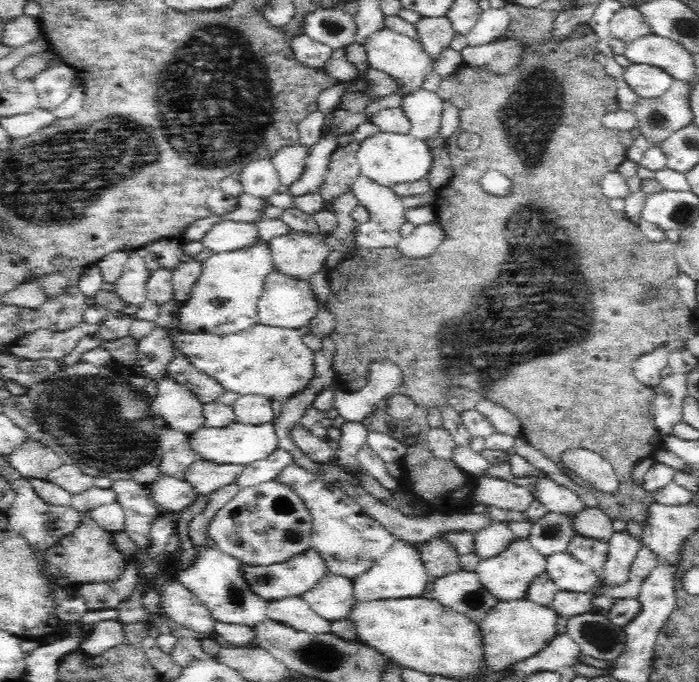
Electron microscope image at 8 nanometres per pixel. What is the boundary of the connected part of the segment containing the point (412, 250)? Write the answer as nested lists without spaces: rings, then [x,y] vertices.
[[[433,221],[428,224],[418,225],[412,234],[401,237],[396,248],[408,257],[426,258],[437,249],[444,237],[445,231],[442,224]]]

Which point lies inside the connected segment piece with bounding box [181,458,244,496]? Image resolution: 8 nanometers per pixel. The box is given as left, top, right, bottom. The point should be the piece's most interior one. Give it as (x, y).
(207, 477)

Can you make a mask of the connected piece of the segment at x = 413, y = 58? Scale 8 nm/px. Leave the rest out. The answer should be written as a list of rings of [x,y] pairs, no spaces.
[[[390,29],[379,30],[368,38],[368,42],[364,46],[369,66],[377,68],[381,73],[388,74],[392,80],[396,80],[396,83],[398,83],[396,92],[392,92],[388,97],[381,98],[380,101],[366,110],[368,117],[380,108],[401,106],[408,97],[421,92],[435,72],[436,58],[424,49],[420,39],[416,39],[412,35],[402,34]]]

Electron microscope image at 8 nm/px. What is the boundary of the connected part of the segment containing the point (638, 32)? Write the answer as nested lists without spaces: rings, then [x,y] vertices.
[[[622,6],[618,9],[609,22],[609,29],[611,37],[619,38],[627,44],[638,38],[654,35],[652,25],[637,7]]]

